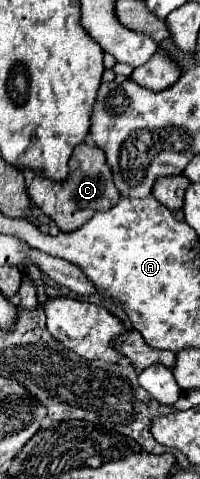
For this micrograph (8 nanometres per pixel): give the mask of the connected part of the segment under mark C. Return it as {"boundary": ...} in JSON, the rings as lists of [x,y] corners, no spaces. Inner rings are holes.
{"boundary":[[[88,144],[76,146],[72,158],[70,158],[70,178],[66,182],[52,182],[44,176],[36,174],[30,184],[30,200],[34,206],[42,210],[50,220],[56,222],[60,232],[74,232],[80,226],[84,226],[96,212],[110,210],[118,204],[120,194],[112,182],[110,166],[106,164],[104,152],[100,148],[92,148]]]}

